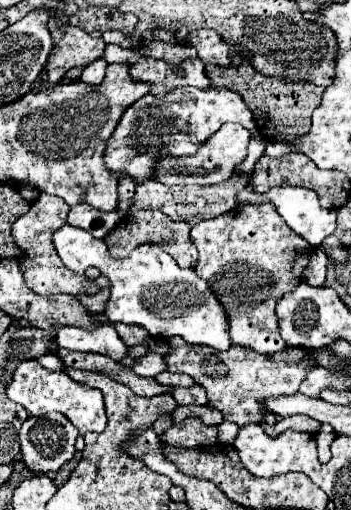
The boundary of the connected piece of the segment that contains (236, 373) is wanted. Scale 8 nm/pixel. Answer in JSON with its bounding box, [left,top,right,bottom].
[166,336,316,426]

